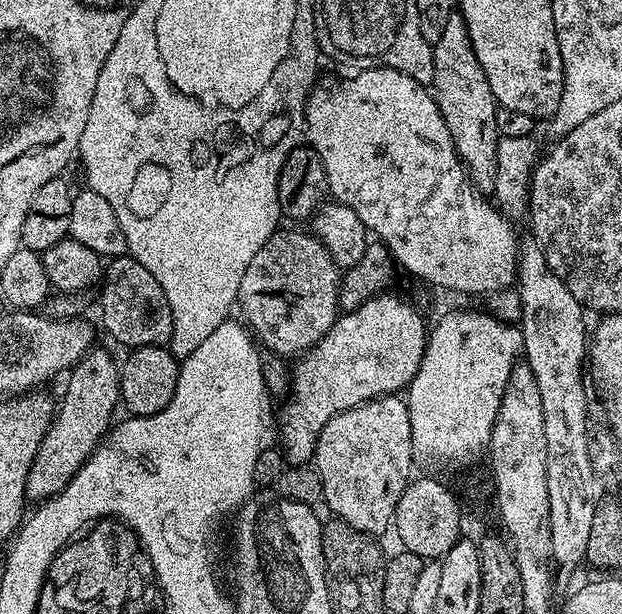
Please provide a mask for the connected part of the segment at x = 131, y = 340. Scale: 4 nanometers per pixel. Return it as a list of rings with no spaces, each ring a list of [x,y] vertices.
[[[131,255],[113,257],[107,262],[99,289],[100,321],[118,344],[128,345],[127,348],[133,350],[167,346],[173,340],[176,319],[170,311],[170,303],[166,303],[166,291],[158,287],[158,279],[154,279],[154,275]]]

